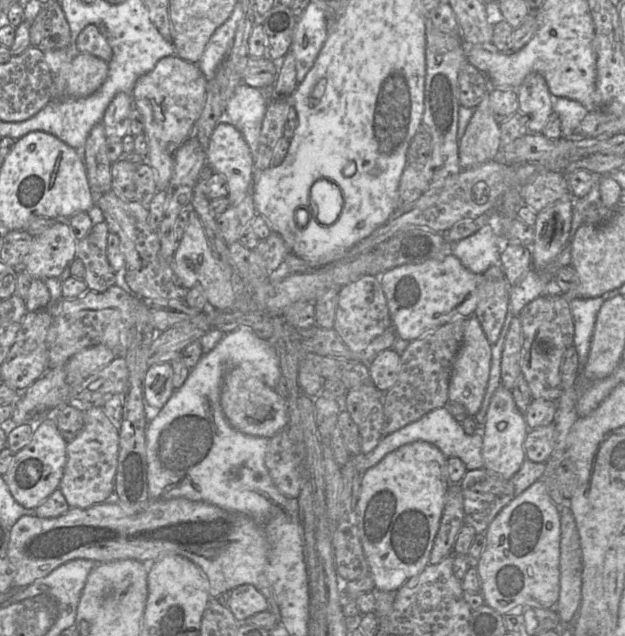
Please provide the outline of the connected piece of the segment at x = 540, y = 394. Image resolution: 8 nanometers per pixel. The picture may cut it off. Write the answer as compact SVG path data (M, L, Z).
M541 295L528 303L518 317L522 330L521 371L532 397L557 402L562 394L560 364L574 339L570 301L561 295Z

